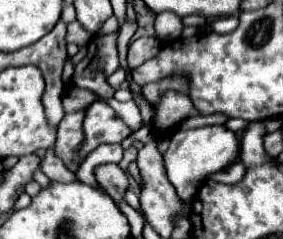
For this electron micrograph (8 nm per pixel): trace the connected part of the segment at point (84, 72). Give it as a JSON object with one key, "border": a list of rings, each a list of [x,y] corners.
{"border":[[[116,33],[110,35],[98,35],[90,41],[86,57],[76,65],[72,83],[82,89],[92,89],[98,95],[112,97],[114,89],[106,83],[106,77],[112,75],[120,63],[118,63],[118,51],[116,51]]]}

